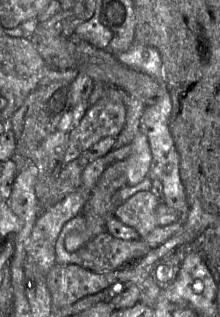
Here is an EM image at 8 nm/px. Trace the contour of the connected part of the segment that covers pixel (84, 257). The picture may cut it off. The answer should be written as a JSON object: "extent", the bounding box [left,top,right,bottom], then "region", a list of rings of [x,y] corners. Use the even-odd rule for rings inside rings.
{"extent":[75,231,152,273],"region":[[[103,231],[75,252],[79,257],[79,264],[75,265],[95,273],[112,272],[124,267],[131,261],[140,260],[151,250],[152,248],[142,239],[122,240],[113,237],[107,231]]]}

